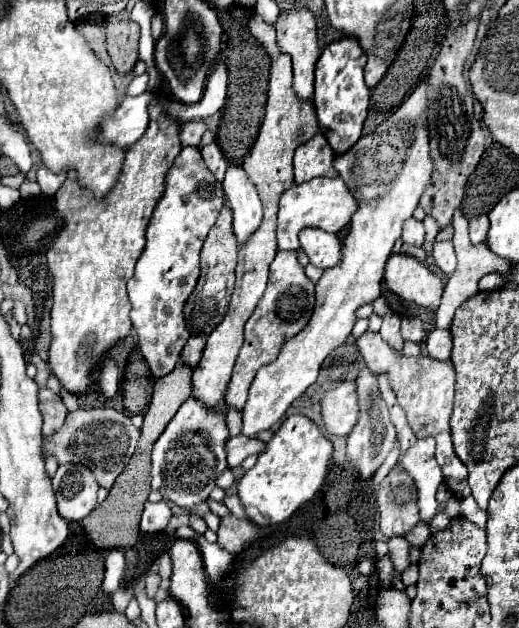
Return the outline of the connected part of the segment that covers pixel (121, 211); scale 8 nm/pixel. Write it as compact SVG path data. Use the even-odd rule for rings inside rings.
M152 104L148 114L148 132L132 148L126 148L120 180L104 200L96 200L88 188L80 188L76 184L76 172L68 174L54 196L56 210L66 220L66 228L62 228L48 250L48 268L54 276L50 368L72 394L84 394L94 388L90 372L94 372L102 356L118 340L128 336L132 328L126 282L134 274L136 260L144 250L146 226L164 194L168 168L182 148L182 124L172 124L160 104ZM152 158L156 168L152 168Z

